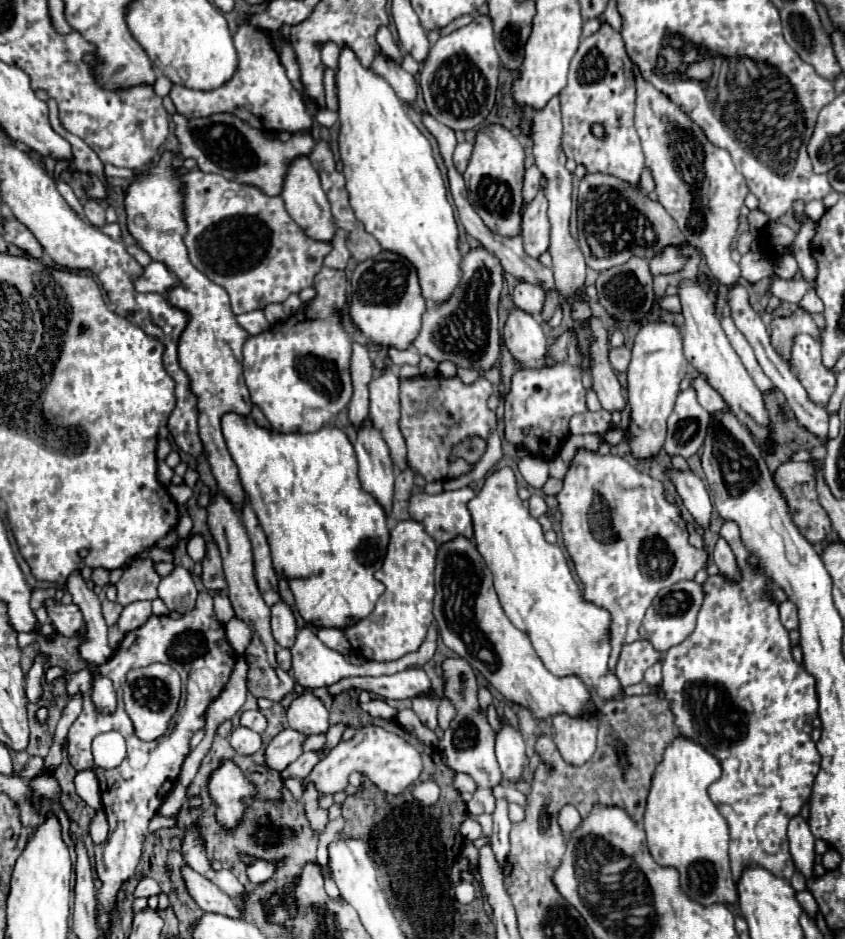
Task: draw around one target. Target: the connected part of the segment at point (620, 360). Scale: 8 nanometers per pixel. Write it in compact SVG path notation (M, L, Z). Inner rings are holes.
M616 347L610 349L610 363L614 371L626 371L630 363L630 349L628 347Z

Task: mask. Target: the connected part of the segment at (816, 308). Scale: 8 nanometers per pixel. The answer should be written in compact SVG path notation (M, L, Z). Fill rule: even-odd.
M812 287L812 289L802 297L802 301L798 303L798 307L802 307L802 309L808 311L808 313L822 313L822 311L824 311L824 305L822 305L820 297L816 295L814 287Z

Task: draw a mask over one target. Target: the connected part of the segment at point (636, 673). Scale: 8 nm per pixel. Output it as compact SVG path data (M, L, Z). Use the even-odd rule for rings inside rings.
M638 639L622 647L622 653L616 665L616 675L624 687L636 685L642 681L644 671L658 661L662 661L662 653L656 651L650 645L650 641Z

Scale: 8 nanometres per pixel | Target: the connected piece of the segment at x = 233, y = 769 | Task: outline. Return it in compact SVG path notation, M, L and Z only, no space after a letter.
M224 761L220 769L212 773L208 789L210 797L216 803L216 817L228 829L240 823L240 817L246 809L246 801L242 797L256 791L232 761Z

